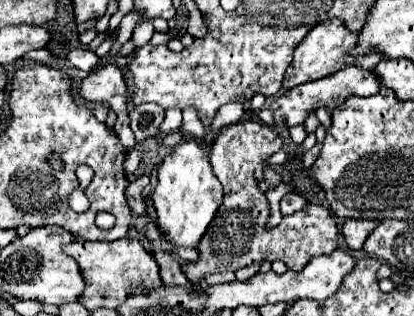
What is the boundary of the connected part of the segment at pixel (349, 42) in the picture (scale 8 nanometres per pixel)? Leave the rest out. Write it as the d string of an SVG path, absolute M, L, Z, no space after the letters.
M329 19L329 21L323 21L319 25L315 25L307 37L297 45L295 49L295 59L293 63L289 65L289 69L285 71L285 79L283 79L283 87L285 89L291 89L291 87L297 87L301 83L307 83L307 81L315 81L315 79L321 79L325 75L331 75L335 71L339 71L343 65L361 65L365 69L371 69L375 67L375 63L379 63L383 59L383 55L379 51L369 51L367 55L359 55L359 57L351 57L349 51L355 47L359 39L359 33L355 31L347 31L347 27L343 27L343 23L339 23L337 19Z

